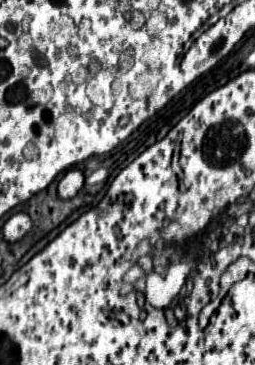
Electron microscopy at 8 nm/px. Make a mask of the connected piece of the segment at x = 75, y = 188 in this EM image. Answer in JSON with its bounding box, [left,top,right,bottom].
[58,168,84,200]

